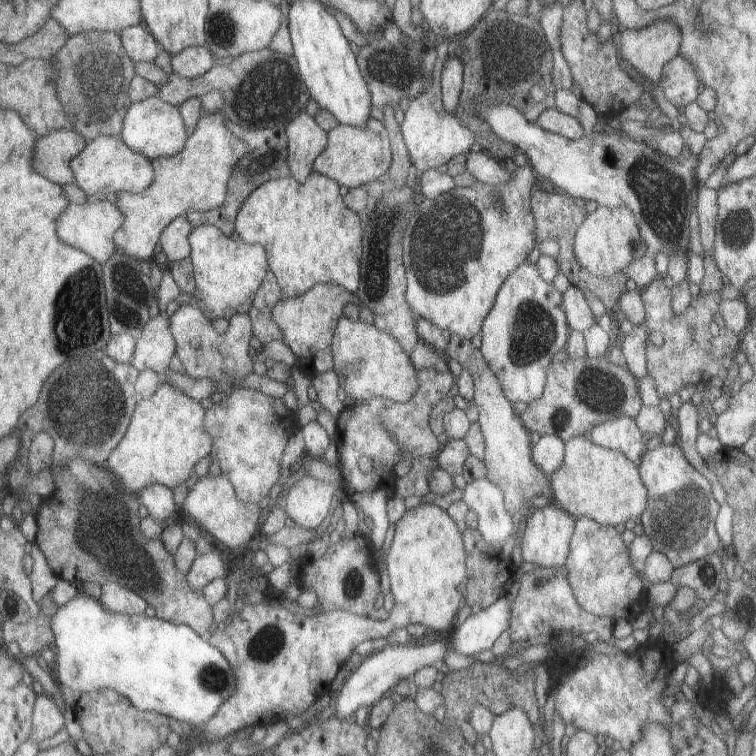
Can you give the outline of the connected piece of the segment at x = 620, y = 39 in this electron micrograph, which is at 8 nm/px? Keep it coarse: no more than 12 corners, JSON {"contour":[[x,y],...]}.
{"contour":[[665,20],[617,30],[617,52],[653,88],[681,52]]}

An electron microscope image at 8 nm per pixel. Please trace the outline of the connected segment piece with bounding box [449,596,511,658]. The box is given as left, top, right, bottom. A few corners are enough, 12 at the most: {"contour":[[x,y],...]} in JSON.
{"contour":[[509,600],[455,626],[451,650],[477,658],[509,628]]}

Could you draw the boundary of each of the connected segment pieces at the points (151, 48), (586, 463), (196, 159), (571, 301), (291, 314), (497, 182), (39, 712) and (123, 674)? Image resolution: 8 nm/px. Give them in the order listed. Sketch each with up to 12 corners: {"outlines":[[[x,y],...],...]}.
{"outlines":[[[149,24],[121,32],[129,56],[153,62],[161,54],[161,42]],[[565,442],[551,502],[619,526],[649,506],[621,452]],[[223,110],[147,192],[117,194],[123,252],[151,262],[165,230],[225,204],[249,144]],[[569,286],[563,292],[567,326],[585,332],[595,316],[583,290]],[[317,284],[273,310],[299,370],[335,366],[333,336],[357,296]],[[467,152],[465,170],[487,186],[511,182],[511,172],[487,152]],[[49,694],[35,704],[31,740],[43,742],[65,728],[65,716]],[[81,594],[57,610],[55,670],[205,728],[237,692],[187,624]]]}

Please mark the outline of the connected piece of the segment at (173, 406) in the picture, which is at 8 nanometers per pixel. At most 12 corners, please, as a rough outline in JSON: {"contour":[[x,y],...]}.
{"contour":[[165,382],[107,466],[173,490],[215,452],[209,410]]}

